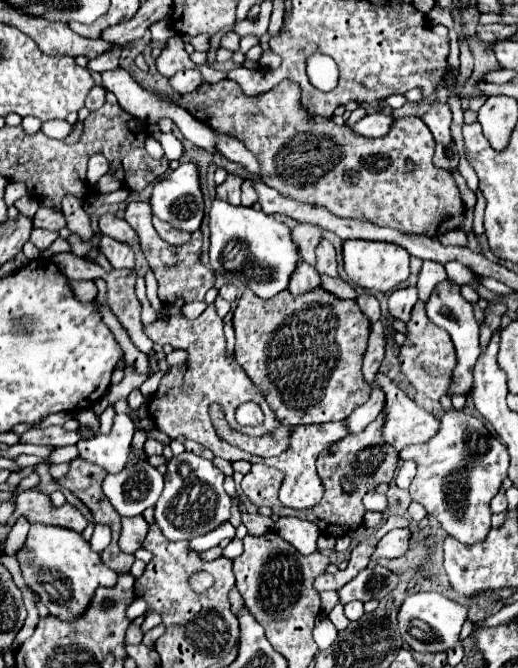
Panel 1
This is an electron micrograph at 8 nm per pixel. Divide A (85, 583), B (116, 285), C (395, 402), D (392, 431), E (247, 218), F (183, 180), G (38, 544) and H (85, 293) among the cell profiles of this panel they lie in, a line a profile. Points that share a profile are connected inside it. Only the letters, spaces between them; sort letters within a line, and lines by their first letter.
A G
B
C D
E
F
H

